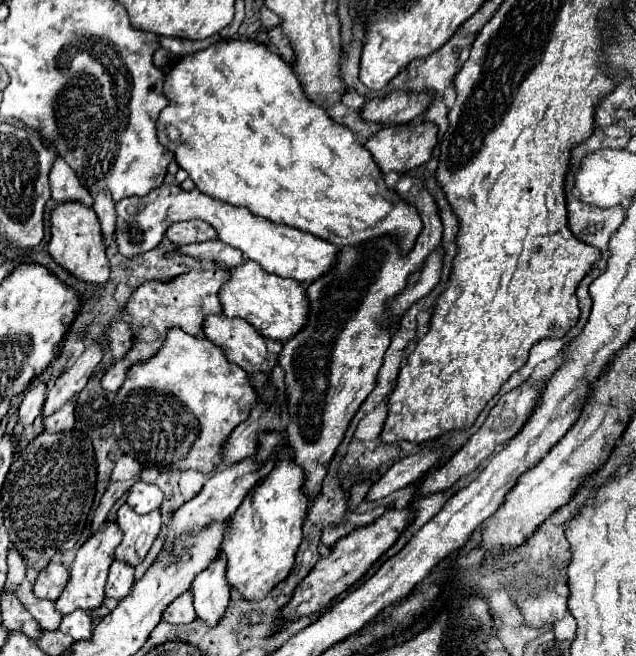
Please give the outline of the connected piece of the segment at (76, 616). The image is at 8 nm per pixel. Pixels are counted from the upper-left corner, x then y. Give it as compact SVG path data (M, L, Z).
M76 610L76 612L68 614L68 616L64 616L62 622L60 622L60 632L72 636L74 640L86 640L86 638L90 638L90 634L92 634L92 622L90 622L88 612Z

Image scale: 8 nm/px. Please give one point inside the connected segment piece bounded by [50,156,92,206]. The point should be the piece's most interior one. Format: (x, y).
(65, 185)

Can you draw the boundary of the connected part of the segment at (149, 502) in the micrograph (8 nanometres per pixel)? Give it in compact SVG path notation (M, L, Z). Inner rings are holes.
M138 480L130 492L128 492L128 500L126 500L138 514L148 514L156 508L160 508L162 504L162 490L154 484L142 482Z

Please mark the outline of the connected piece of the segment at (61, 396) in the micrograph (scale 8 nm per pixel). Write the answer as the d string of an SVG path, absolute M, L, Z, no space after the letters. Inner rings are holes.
M98 344L84 350L84 354L48 388L44 408L40 412L42 418L48 418L60 406L64 406L72 396L76 396L88 382L94 366L102 360L102 348Z

